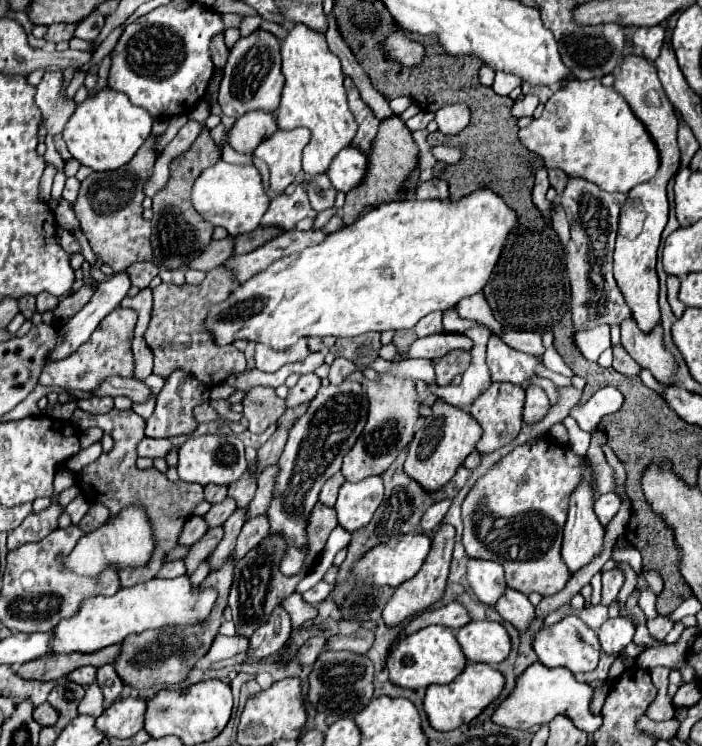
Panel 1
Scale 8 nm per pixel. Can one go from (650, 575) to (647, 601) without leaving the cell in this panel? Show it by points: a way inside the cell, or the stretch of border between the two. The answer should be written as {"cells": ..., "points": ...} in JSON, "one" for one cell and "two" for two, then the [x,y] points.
{"cells":"two","points":[[640,574],[642,576],[642,581],[647,582],[647,586],[649,586],[649,588],[651,588],[651,590],[653,591],[653,594],[657,596]]}

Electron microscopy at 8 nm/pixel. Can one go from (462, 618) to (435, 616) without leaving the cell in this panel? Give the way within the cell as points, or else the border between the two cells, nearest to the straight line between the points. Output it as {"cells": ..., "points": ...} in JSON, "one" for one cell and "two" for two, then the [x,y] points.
{"cells":"one","points":[[453,622],[441,611]]}

